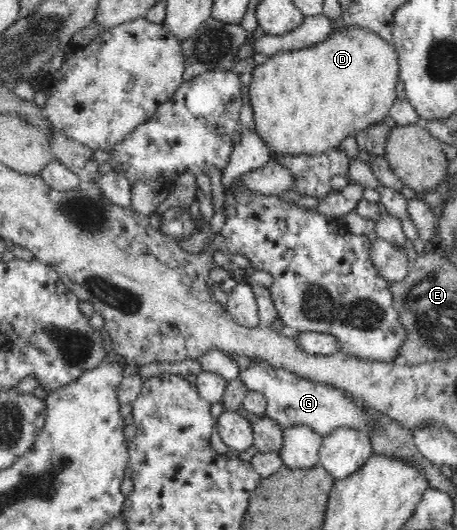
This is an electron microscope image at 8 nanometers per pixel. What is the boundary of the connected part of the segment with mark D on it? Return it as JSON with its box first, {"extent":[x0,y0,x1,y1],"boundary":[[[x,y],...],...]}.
{"extent":[248,26,399,156],"boundary":[[[346,26],[346,29],[333,28],[333,34],[325,42],[268,57],[264,63],[256,65],[252,74],[248,97],[254,112],[254,129],[261,140],[276,156],[313,156],[338,148],[347,136],[355,136],[360,130],[383,122],[396,99],[399,61],[392,42],[364,28]]]}

